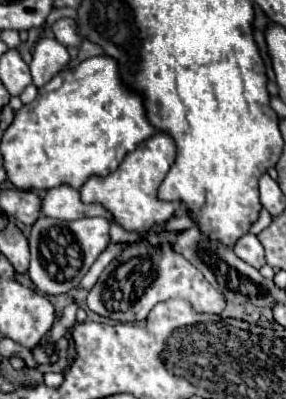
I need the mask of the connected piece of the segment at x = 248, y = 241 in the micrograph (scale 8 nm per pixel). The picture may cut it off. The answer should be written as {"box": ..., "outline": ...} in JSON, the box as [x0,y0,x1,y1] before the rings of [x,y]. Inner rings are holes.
{"box":[234,235,266,269],"outline":[[[244,235],[242,239],[238,239],[234,249],[236,249],[236,253],[242,255],[242,261],[246,261],[248,265],[252,265],[256,269],[260,269],[266,263],[264,247],[256,235]]]}

